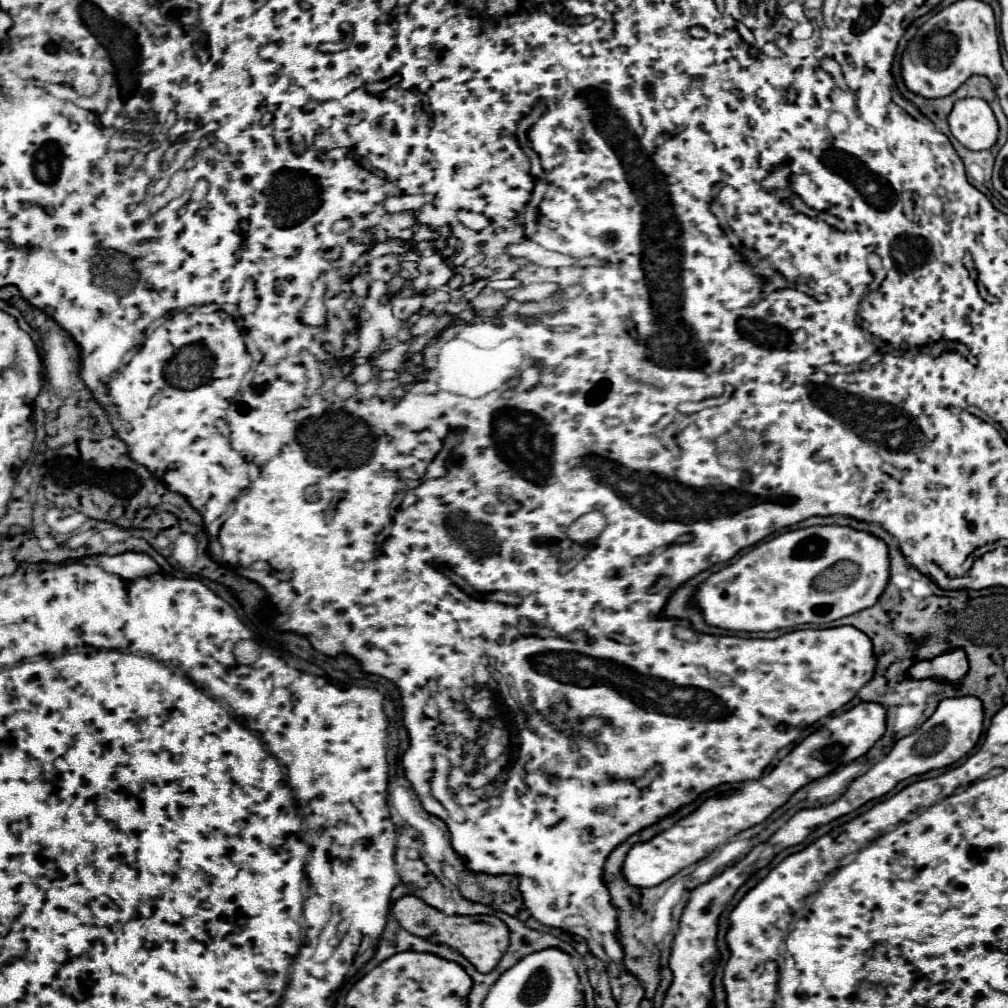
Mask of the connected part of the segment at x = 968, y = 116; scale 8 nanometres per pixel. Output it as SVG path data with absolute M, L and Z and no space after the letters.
M967 97L955 101L949 117L949 129L953 137L971 151L991 149L997 141L997 121L987 101Z

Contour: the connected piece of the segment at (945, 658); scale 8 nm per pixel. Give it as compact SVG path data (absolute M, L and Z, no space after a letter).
M963 649L949 651L931 661L921 661L917 665L917 679L945 679L949 683L957 683L967 673L967 657Z

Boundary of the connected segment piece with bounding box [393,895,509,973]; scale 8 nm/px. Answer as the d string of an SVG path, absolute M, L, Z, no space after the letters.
M403 897L393 905L393 915L399 921L399 925L413 935L419 935L431 943L443 943L455 951L459 951L479 973L493 971L503 957L503 953L509 947L509 931L507 925L493 917L493 915L483 915L483 917L465 917L465 915L445 915L427 903L423 903L417 897Z

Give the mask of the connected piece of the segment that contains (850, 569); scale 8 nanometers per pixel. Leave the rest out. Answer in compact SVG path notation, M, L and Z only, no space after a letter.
M807 527L797 531L787 531L771 541L755 545L747 555L743 555L733 565L723 567L721 571L709 575L691 599L705 623L725 631L773 631L773 629L793 629L807 623L829 623L847 615L853 615L861 609L875 605L881 597L885 585L889 583L889 555L887 545L865 533L851 527Z

